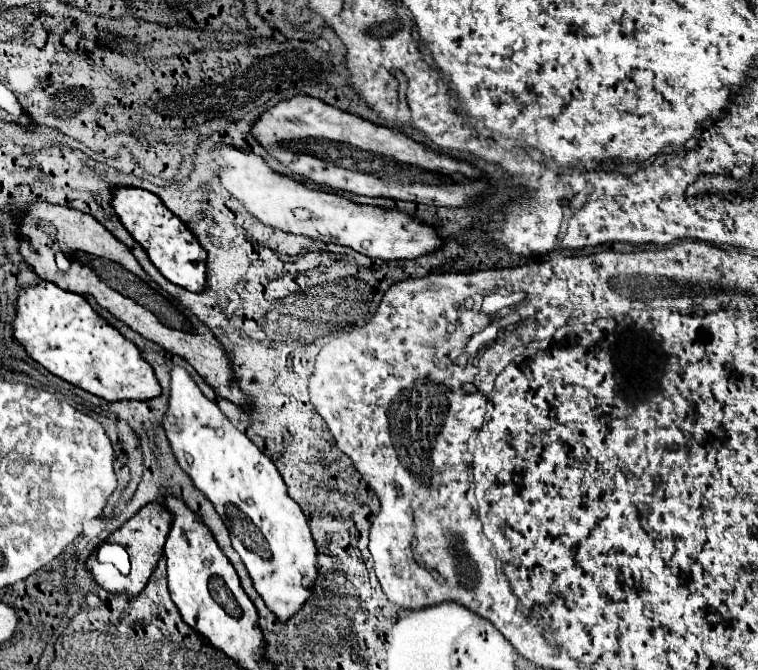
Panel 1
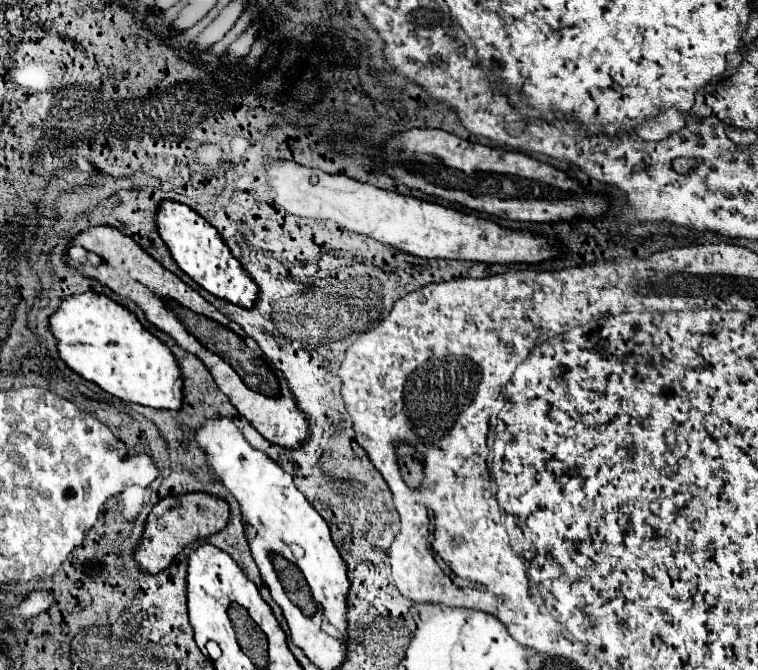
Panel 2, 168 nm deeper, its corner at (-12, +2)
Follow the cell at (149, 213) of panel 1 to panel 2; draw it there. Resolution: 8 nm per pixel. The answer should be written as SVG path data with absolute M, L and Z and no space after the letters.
M162 201L162 207L158 209L158 215L156 215L156 225L174 261L180 265L180 269L188 277L192 277L200 287L204 287L206 291L210 291L212 295L220 299L226 299L246 309L254 307L254 303L258 301L258 285L246 273L240 261L230 253L220 233L206 219L202 219L188 205L182 205L176 201Z

